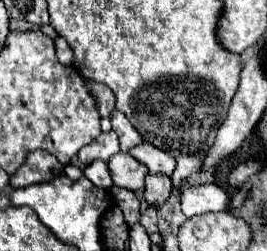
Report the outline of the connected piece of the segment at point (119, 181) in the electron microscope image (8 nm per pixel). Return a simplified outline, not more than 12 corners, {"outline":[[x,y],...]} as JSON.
{"outline":[[128,153],[112,155],[114,185],[144,189],[148,169]]}

